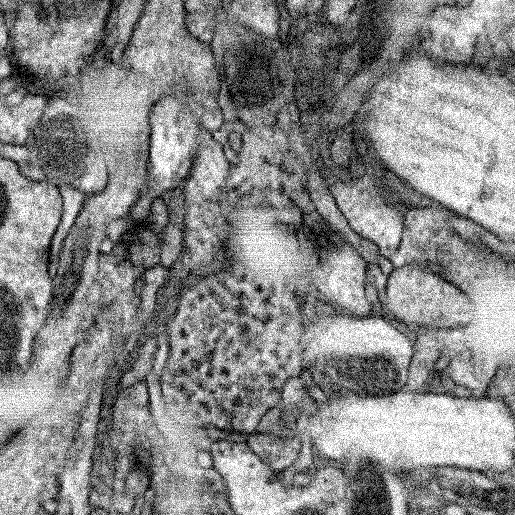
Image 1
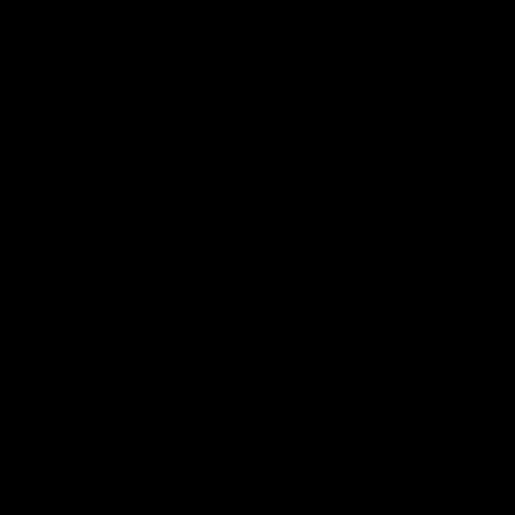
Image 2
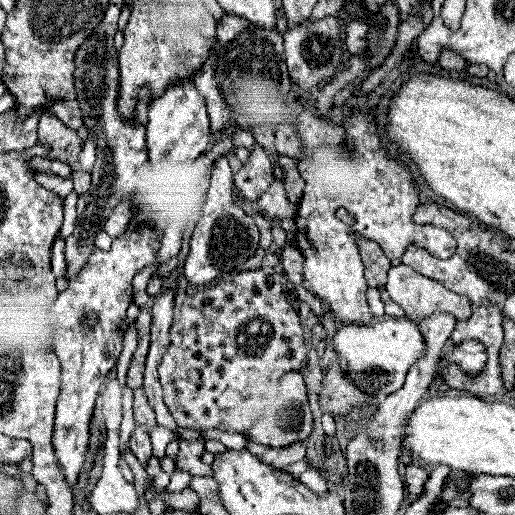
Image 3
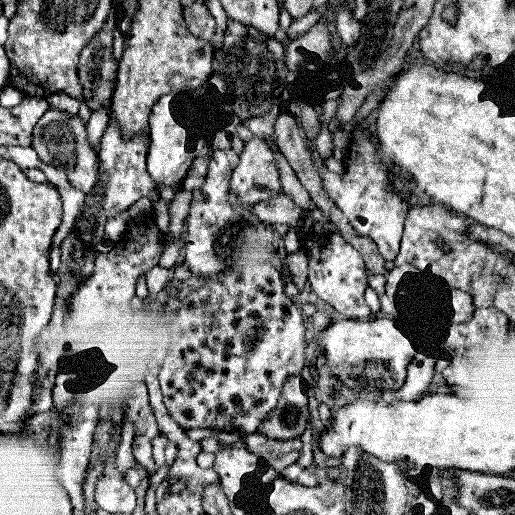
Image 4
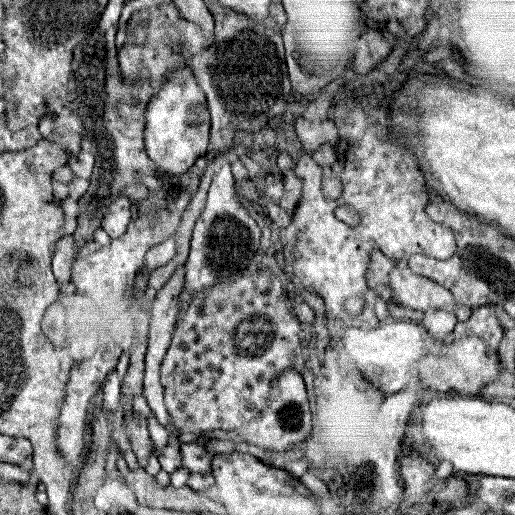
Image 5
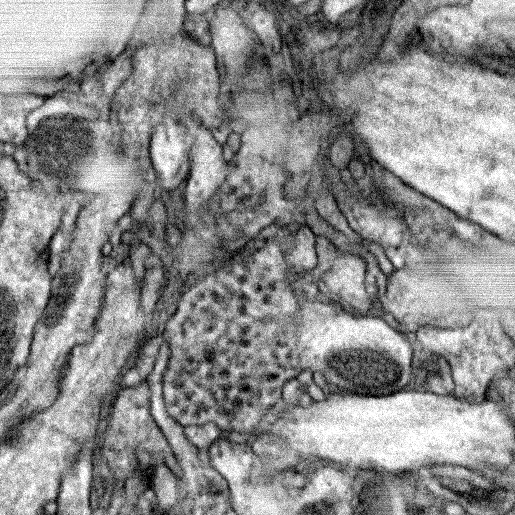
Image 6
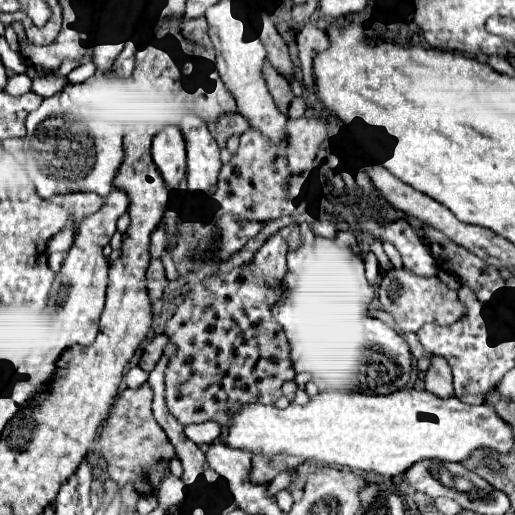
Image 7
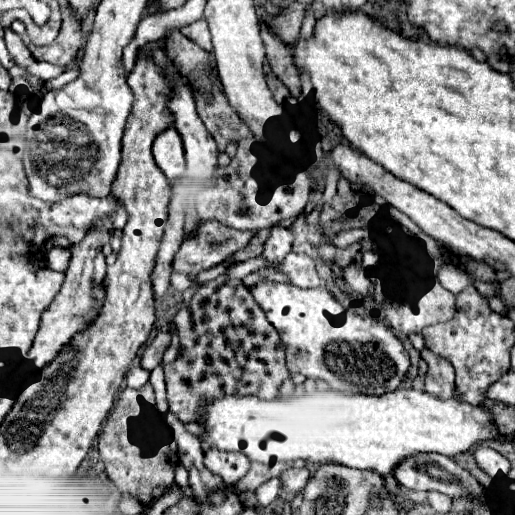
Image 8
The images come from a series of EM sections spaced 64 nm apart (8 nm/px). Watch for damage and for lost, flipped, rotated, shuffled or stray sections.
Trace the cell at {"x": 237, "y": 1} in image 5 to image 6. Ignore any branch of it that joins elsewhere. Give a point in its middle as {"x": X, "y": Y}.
{"x": 260, "y": 21}

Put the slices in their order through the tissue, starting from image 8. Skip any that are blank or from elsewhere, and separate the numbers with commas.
8, 7, 6, 1, 4, 3, 5

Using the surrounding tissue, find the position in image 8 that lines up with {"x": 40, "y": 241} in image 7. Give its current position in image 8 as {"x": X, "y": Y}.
{"x": 40, "y": 241}

